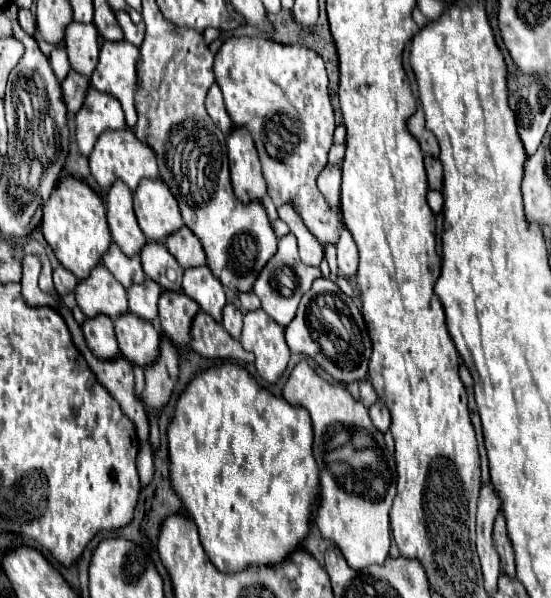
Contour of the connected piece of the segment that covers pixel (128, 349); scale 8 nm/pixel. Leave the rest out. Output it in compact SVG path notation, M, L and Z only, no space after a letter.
M127 312L127 314L121 314L119 318L115 318L113 324L115 324L119 350L127 360L131 360L137 366L147 366L149 362L153 362L157 358L157 354L159 354L159 332L151 322L143 322L141 318L135 318L135 314Z

